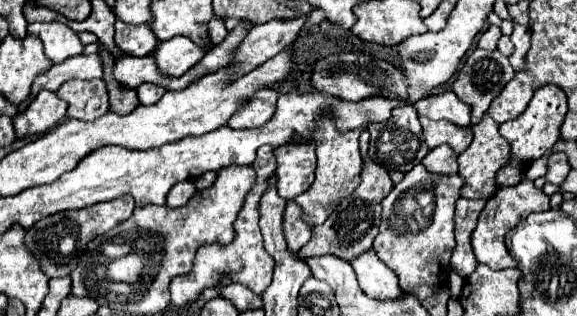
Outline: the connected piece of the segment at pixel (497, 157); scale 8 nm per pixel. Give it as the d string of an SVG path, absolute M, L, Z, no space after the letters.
M484 115L482 121L472 127L472 131L474 131L474 141L470 143L470 147L464 153L458 155L458 165L460 165L458 175L464 179L464 185L460 189L460 195L466 197L466 199L490 199L498 191L496 173L512 157L510 155L510 145L498 133L498 123L490 115Z

